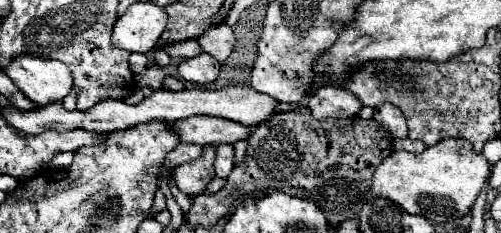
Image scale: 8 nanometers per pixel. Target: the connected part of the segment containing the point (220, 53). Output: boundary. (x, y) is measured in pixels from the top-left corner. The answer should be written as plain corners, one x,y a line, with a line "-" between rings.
219,24
217,28
209,28
209,32
203,32
199,44
203,52
211,54
217,62
225,62
227,56
233,52
235,36
227,24

